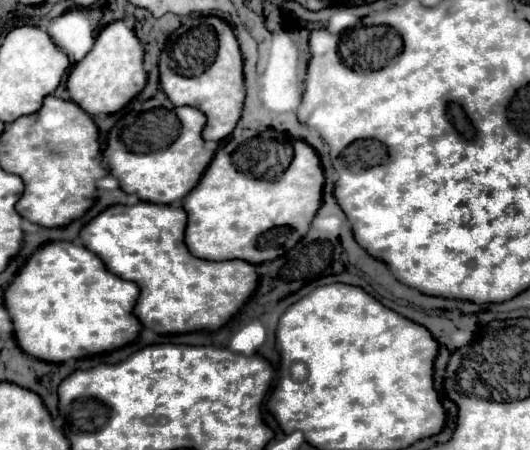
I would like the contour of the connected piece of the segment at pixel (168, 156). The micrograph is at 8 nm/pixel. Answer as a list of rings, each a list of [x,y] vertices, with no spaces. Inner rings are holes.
[[[163,91],[145,103],[137,103],[135,109],[131,105],[125,107],[115,117],[117,123],[107,137],[103,157],[111,173],[121,181],[121,189],[151,203],[169,205],[183,201],[215,155],[205,147],[203,139],[207,117],[193,107],[175,107]]]

